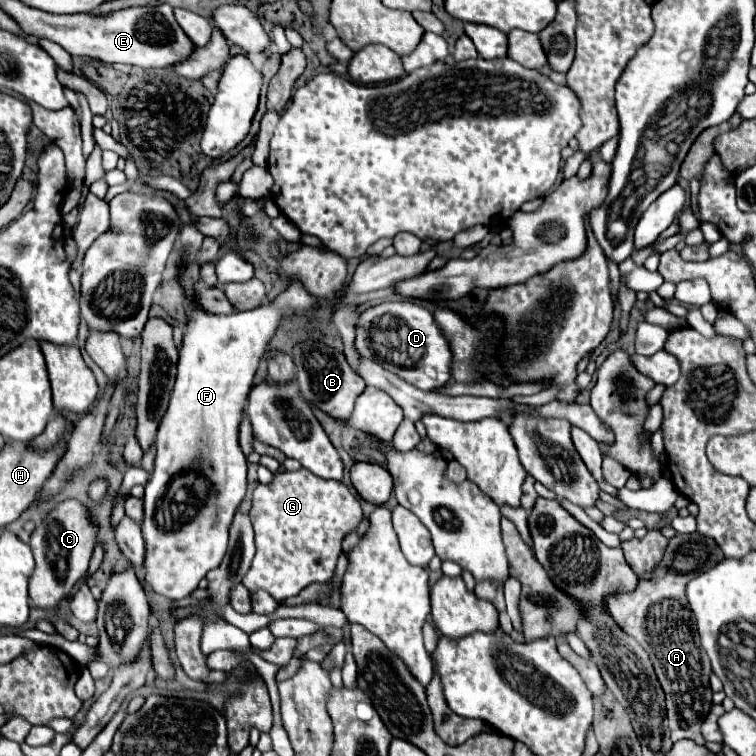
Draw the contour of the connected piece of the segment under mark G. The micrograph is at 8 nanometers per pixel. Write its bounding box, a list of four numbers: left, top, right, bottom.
[243,468,363,602]

